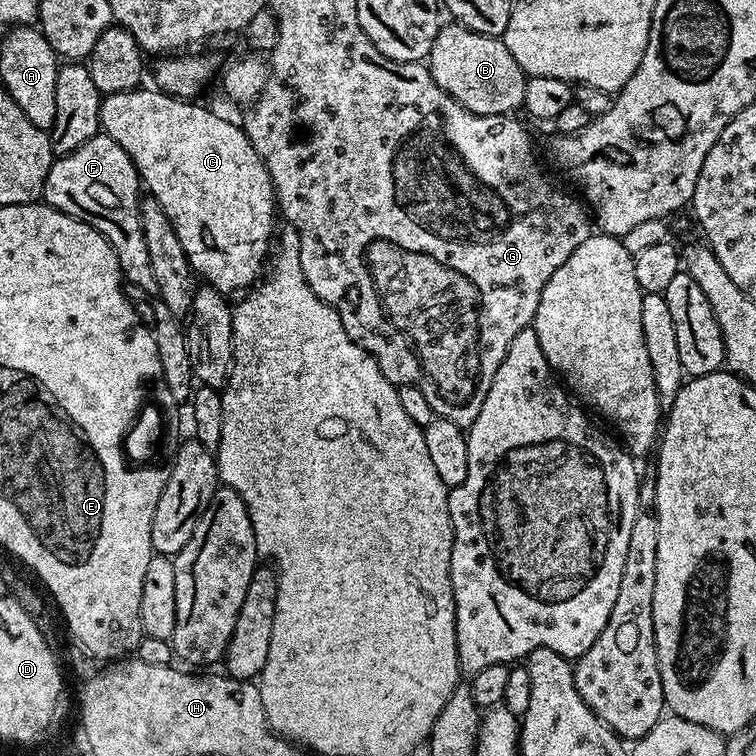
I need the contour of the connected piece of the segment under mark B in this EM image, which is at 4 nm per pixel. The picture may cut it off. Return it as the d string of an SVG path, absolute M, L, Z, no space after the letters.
M455 22L445 23L441 27L438 38L434 38L434 46L426 57L426 67L428 73L434 78L434 82L438 82L438 86L442 86L442 90L446 90L446 94L450 94L450 98L454 98L459 104L466 106L466 110L470 110L474 114L506 116L515 113L515 108L520 110L524 107L529 77L524 75L522 66L518 66L518 62L514 62L514 54L510 54L503 39L478 34Z

